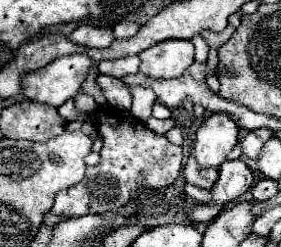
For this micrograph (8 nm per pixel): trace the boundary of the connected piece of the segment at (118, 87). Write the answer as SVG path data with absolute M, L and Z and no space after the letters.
M98 75L96 83L100 89L104 89L104 97L108 99L110 107L118 107L118 109L130 109L132 107L130 87L124 85L120 79Z

